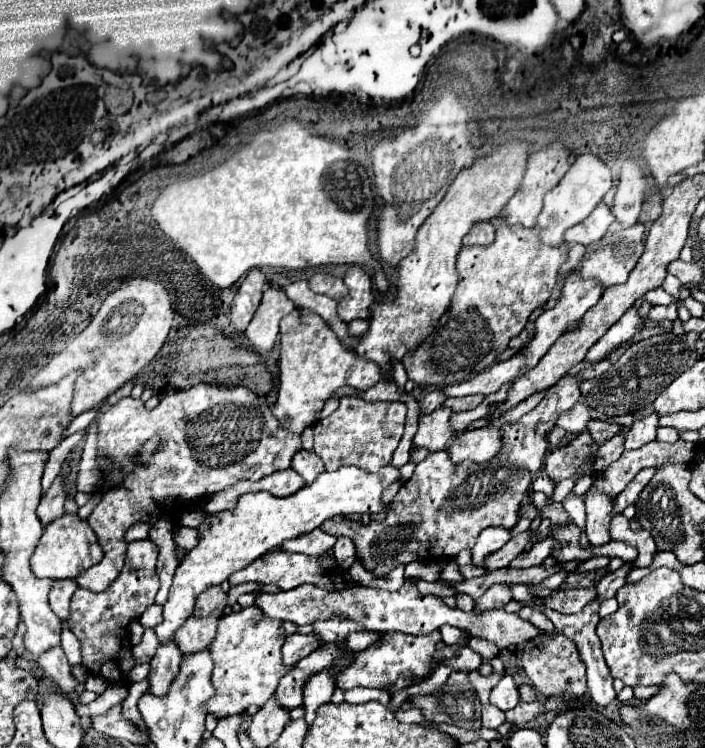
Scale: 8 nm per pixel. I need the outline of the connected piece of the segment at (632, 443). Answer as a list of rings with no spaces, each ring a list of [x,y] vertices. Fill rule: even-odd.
[[[653,411],[651,415],[643,417],[643,419],[635,419],[633,425],[627,431],[627,439],[625,439],[625,449],[639,449],[645,443],[655,439],[655,429],[659,425],[659,415]]]

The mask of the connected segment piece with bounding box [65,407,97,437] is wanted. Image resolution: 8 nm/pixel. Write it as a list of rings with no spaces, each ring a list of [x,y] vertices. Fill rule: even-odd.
[[[95,407],[95,409],[91,409],[91,411],[85,411],[81,417],[73,419],[73,421],[71,421],[71,425],[65,429],[65,437],[73,435],[73,433],[77,433],[77,431],[87,429],[87,427],[91,425],[91,421],[95,419],[95,415],[97,415],[97,407]]]

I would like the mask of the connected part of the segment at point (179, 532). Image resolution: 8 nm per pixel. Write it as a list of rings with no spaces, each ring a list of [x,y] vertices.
[[[177,527],[175,529],[175,543],[183,549],[191,549],[195,543],[197,543],[197,537],[199,537],[199,529],[197,527]]]

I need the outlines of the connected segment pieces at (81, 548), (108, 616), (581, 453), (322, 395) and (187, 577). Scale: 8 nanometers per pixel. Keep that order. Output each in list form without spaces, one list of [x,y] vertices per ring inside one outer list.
[[[61,515],[53,523],[43,529],[43,535],[35,547],[31,557],[31,571],[37,577],[51,577],[51,579],[75,579],[81,571],[97,565],[101,561],[101,545],[87,521],[79,519],[79,515]]]
[[[149,539],[129,543],[129,551],[125,557],[123,573],[101,593],[93,593],[87,589],[77,589],[71,599],[71,615],[69,615],[69,629],[81,641],[83,665],[89,673],[105,677],[109,683],[123,681],[127,683],[127,671],[135,665],[131,657],[131,643],[127,635],[127,625],[133,617],[139,617],[149,605],[153,605],[159,577],[155,571],[157,563],[157,545]]]
[[[581,433],[577,439],[573,439],[569,445],[559,447],[557,443],[551,443],[547,457],[545,457],[545,473],[553,483],[559,483],[563,479],[577,477],[581,467],[595,459],[601,443],[597,443],[591,433]]]
[[[295,309],[281,321],[279,369],[279,399],[273,407],[273,415],[295,433],[301,433],[307,425],[317,421],[317,413],[337,387],[351,385],[365,391],[381,379],[375,363],[365,361],[353,355],[353,351],[345,349],[339,337],[329,329],[327,321],[305,309]]]
[[[385,465],[377,473],[367,473],[359,467],[339,467],[337,471],[321,473],[311,485],[301,487],[295,495],[279,499],[263,491],[245,493],[237,501],[235,509],[209,515],[209,523],[203,523],[199,527],[201,539],[197,547],[193,547],[177,567],[169,599],[163,605],[163,621],[155,625],[155,635],[159,635],[159,643],[173,641],[175,631],[185,623],[185,619],[189,619],[197,597],[205,589],[221,585],[231,573],[247,567],[263,553],[279,547],[289,539],[295,539],[297,535],[311,531],[313,527],[319,527],[323,521],[335,515],[389,511],[391,505],[385,505],[381,497],[383,491],[399,479],[401,471],[393,465]]]

